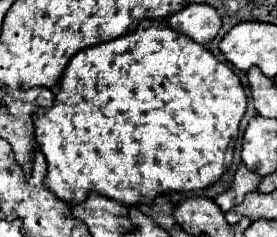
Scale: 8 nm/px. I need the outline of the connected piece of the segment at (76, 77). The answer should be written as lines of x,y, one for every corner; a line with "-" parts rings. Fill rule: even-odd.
144,19
138,23
136,31
76,53
62,75
52,109
40,109
40,113
36,113
36,117
34,117
36,141
48,163
48,175
46,175
44,183
48,189
52,189
52,193
56,193
62,201
66,201
70,205
80,205
84,199
88,199
90,193
100,193
126,207
136,207
136,205
152,207
154,199
162,193
204,189
204,187
220,181
220,177
228,171
228,167
232,163
232,153
236,147
240,121
246,113
246,103
248,103
248,99
246,99
244,87
242,87
240,79
236,77
236,73
226,63
218,61
204,45
192,41
188,35
172,31
164,21

